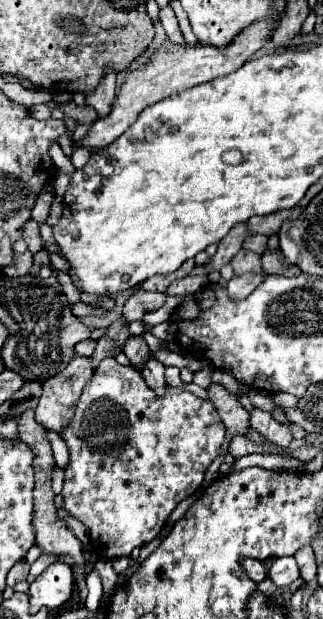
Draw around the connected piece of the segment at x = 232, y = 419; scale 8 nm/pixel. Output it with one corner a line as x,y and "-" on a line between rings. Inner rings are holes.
212,384
208,388
208,400
216,406
218,416
222,418
226,426
226,440
220,448
220,455
224,455
229,447
230,440
234,436
244,436
248,434
250,428
250,414
248,410
238,402
234,394
230,394
224,386

